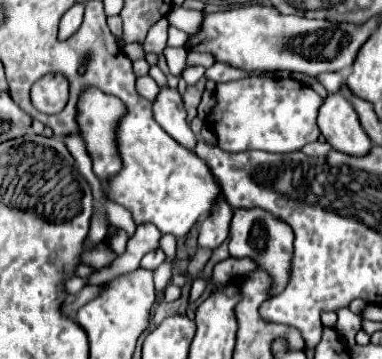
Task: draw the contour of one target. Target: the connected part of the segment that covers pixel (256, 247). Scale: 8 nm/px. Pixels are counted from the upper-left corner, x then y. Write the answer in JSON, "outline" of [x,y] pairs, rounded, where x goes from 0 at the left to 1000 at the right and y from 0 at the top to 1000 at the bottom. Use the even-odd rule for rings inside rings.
{"outline":[[[660,579],[660,585],[613,585],[613,607],[602,624],[602,713],[613,719],[654,719],[675,735],[675,752],[691,752],[712,791],[707,791],[707,825],[733,819],[759,780],[759,735],[764,735],[764,674],[770,646],[743,624],[738,613],[717,607],[707,591]]]}

